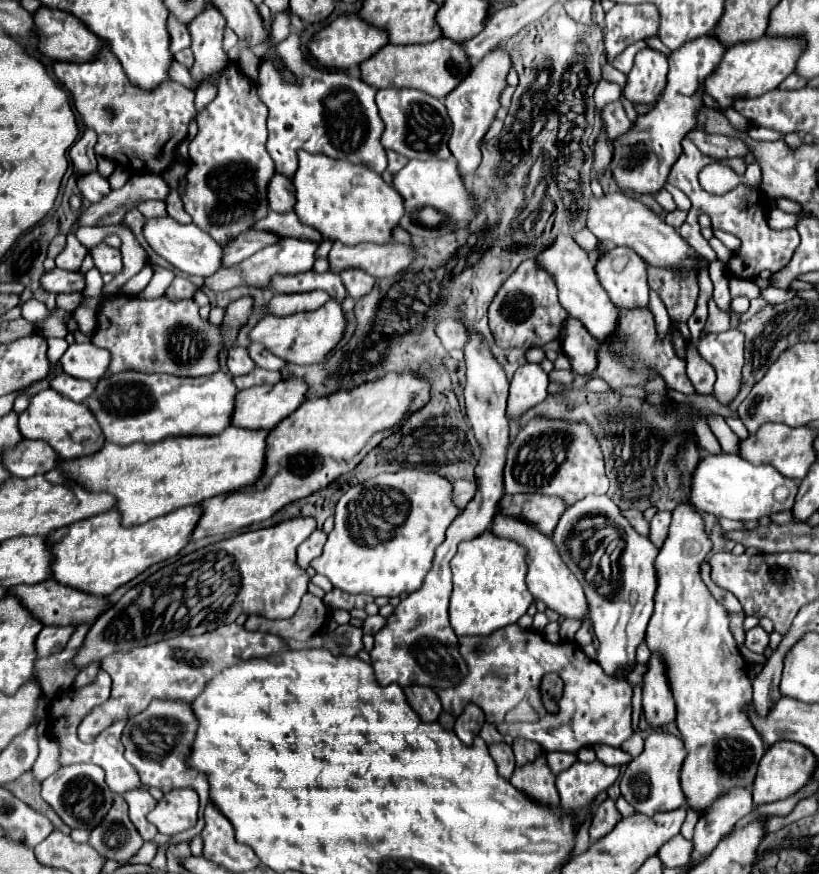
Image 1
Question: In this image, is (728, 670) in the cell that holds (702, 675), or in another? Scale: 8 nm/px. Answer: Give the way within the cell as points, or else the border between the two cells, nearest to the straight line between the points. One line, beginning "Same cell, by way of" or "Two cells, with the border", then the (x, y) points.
Same cell, by way of (715, 675)

